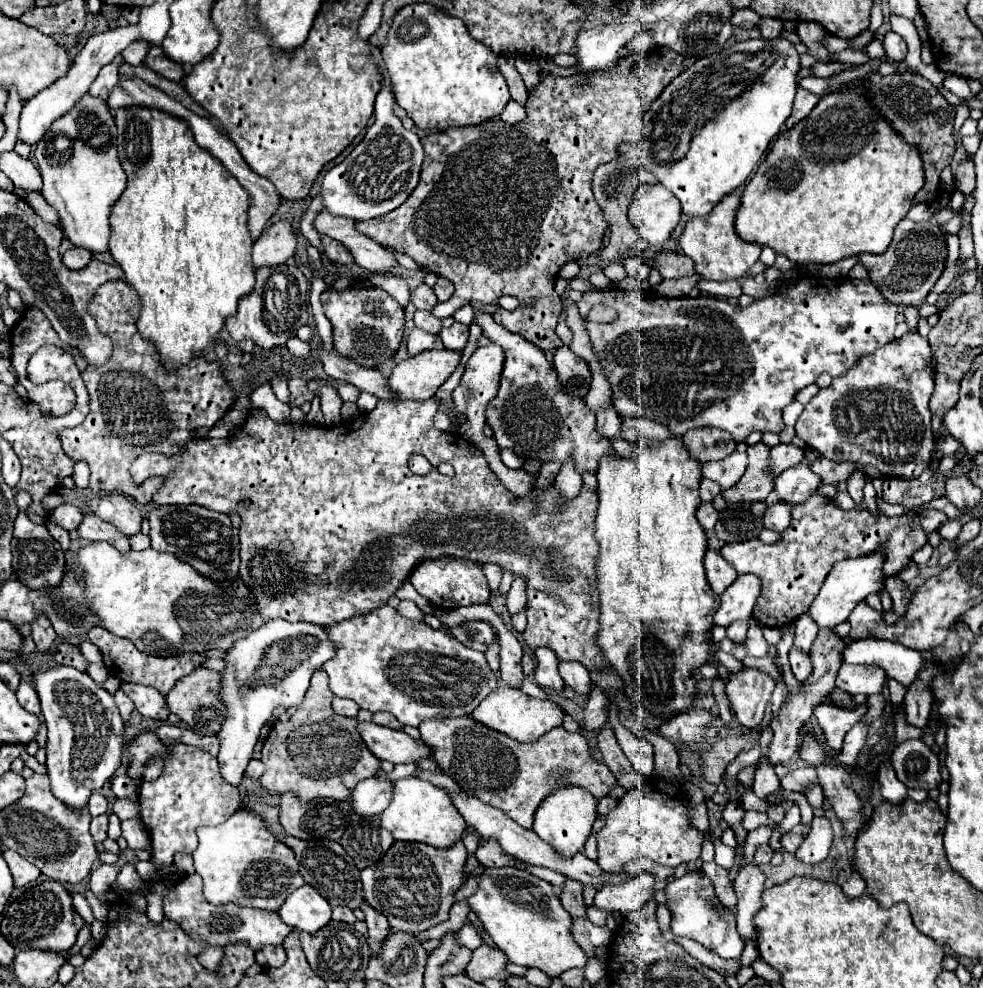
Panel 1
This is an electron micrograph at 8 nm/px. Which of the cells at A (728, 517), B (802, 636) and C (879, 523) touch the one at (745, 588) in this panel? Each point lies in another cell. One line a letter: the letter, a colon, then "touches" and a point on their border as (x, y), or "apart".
A: apart
B: apart
C: touches (760, 588)

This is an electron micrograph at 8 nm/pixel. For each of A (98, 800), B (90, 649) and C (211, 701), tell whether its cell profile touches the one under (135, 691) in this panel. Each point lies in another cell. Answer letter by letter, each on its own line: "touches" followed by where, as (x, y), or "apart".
A: apart
B: apart
C: touches (166, 704)

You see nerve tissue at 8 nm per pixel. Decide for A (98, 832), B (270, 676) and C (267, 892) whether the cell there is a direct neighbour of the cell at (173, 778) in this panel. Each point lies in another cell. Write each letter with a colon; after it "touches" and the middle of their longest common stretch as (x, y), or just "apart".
A: apart
B: touches (222, 775)
C: touches (208, 826)

